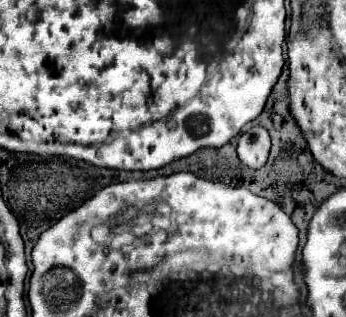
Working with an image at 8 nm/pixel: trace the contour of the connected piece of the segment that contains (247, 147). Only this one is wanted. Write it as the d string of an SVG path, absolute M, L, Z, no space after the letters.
M253 126L245 134L241 134L239 146L237 146L237 156L245 166L257 170L257 168L265 166L269 148L271 148L269 132L261 126Z

